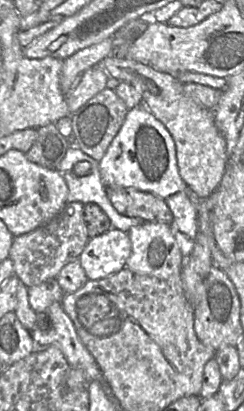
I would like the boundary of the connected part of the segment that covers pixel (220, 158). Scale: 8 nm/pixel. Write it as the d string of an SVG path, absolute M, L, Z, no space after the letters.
M111 54L102 61L102 66L110 76L108 88L112 88L111 79L116 79L120 82L130 83L137 89L141 89L142 105L167 128L174 140L177 166L182 180L199 199L209 197L218 187L227 162L226 142L216 127L213 110L199 105L188 97L183 90L184 84L173 75L159 71L139 61L117 58Z

